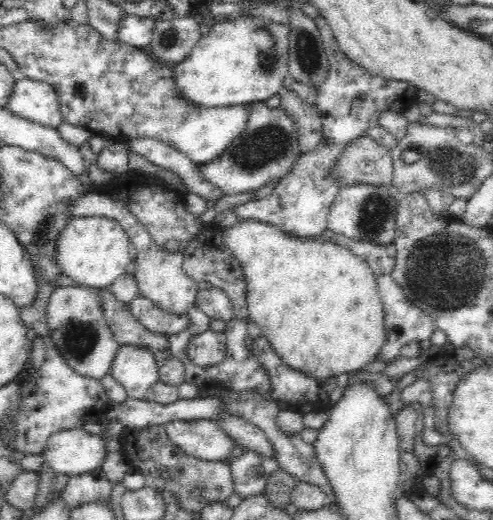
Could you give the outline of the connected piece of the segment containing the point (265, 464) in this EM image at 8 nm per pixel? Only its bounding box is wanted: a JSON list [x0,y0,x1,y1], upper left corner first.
[230,449,280,498]

